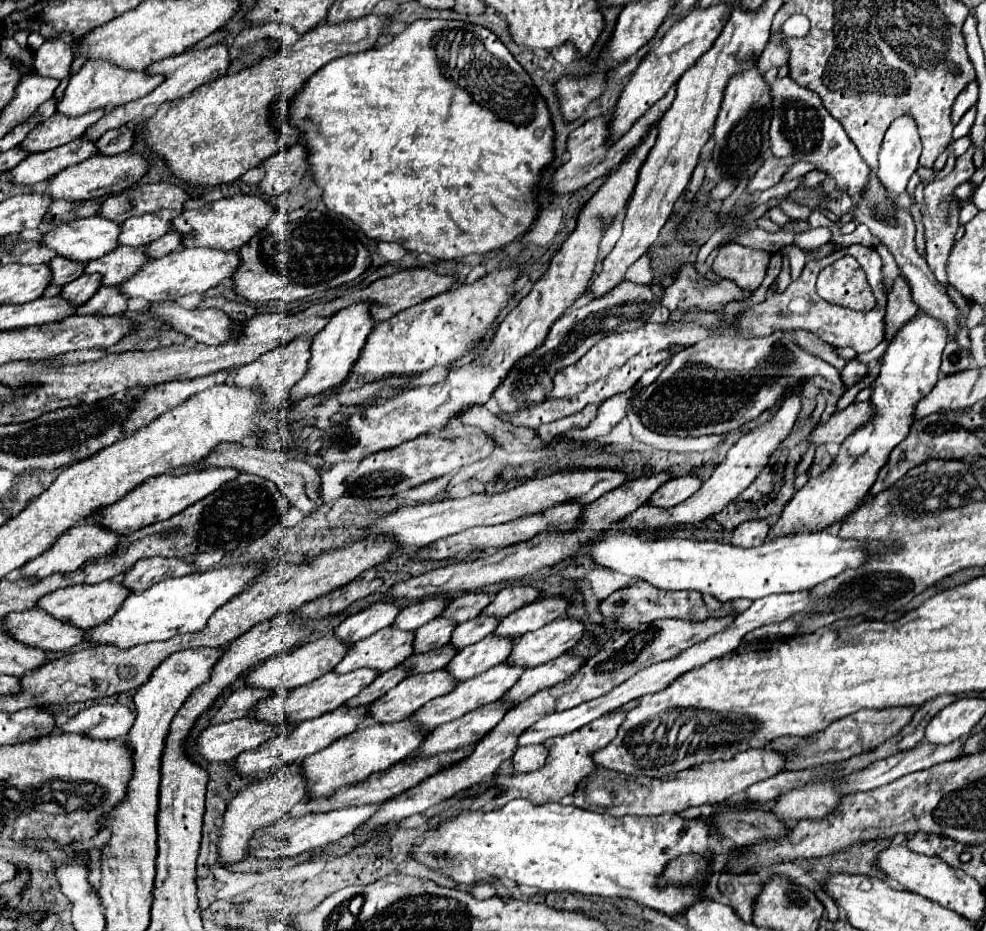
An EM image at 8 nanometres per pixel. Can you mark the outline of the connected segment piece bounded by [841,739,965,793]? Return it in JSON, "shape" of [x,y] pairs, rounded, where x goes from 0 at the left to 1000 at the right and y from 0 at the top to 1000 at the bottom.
{"shape":[[[969,794],[967,798],[960,798],[960,800],[946,800],[946,798],[934,796],[932,800],[928,800],[928,802],[922,805],[922,807],[914,807],[914,809],[908,809],[908,811],[904,811],[904,813],[900,813],[900,815],[891,815],[891,817],[887,817],[885,822],[881,822],[881,824],[869,828],[867,832],[863,830],[863,832],[857,837],[857,841],[853,843],[853,850],[857,850],[857,852],[883,850],[883,847],[889,847],[889,845],[894,845],[894,843],[898,843],[898,841],[904,841],[904,839],[908,839],[908,837],[920,832],[920,830],[928,830],[928,828],[934,828],[934,826],[942,826],[942,824],[952,822],[952,820],[958,820],[958,817],[967,817],[967,815],[971,815],[971,813],[975,811],[977,800],[979,800],[979,794]]]}

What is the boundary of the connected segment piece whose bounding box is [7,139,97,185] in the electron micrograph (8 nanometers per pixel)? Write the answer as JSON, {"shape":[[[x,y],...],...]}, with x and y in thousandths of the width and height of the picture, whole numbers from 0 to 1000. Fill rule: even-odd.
{"shape":[[[76,149],[62,158],[25,169],[17,179],[7,184],[7,188],[13,199],[35,199],[72,177],[78,177],[78,175],[90,171],[92,166],[96,166],[96,162],[98,160],[92,151]]]}

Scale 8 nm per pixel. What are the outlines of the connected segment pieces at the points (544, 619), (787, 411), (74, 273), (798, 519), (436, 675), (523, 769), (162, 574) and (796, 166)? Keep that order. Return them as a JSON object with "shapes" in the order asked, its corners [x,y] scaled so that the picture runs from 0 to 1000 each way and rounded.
{"shapes":[[[[559,641],[559,643],[547,643],[543,648],[537,648],[524,656],[520,656],[516,663],[510,663],[500,678],[506,684],[524,686],[537,678],[549,676],[557,667],[569,663],[575,654],[575,643]]],[[[802,424],[796,426],[794,433],[790,435],[790,439],[786,441],[784,450],[778,452],[776,456],[766,459],[764,463],[760,463],[758,467],[754,467],[737,487],[737,491],[727,499],[725,508],[711,521],[711,525],[707,530],[703,530],[699,536],[695,536],[693,540],[678,545],[678,547],[666,547],[666,545],[658,545],[658,542],[650,542],[644,551],[640,551],[634,560],[640,566],[650,566],[652,562],[658,562],[658,566],[668,568],[668,566],[687,566],[687,564],[695,564],[695,562],[707,562],[713,557],[723,555],[725,551],[729,551],[737,540],[741,540],[766,512],[768,508],[778,499],[782,487],[788,482],[788,478],[800,467],[808,446],[812,439],[812,431],[810,424]]],[[[56,276],[54,280],[50,280],[50,287],[52,287],[52,306],[60,308],[84,295],[84,282],[76,282],[64,276]]],[[[934,334],[908,358],[896,381],[894,398],[887,407],[887,418],[883,426],[883,433],[889,437],[889,450],[881,452],[865,467],[861,467],[855,474],[851,489],[845,493],[843,504],[833,512],[820,515],[818,521],[804,532],[804,536],[796,542],[790,560],[780,570],[778,579],[800,573],[839,568],[845,562],[857,557],[873,540],[881,523],[887,519],[891,504],[900,497],[906,480],[922,465],[930,429],[934,429],[948,416],[952,407],[954,379],[960,368],[962,358],[958,356],[958,351],[954,351],[954,347],[950,347],[950,343],[946,343],[942,336]]],[[[439,721],[431,725],[411,727],[403,738],[390,744],[386,751],[372,759],[372,774],[378,777],[401,777],[415,770],[419,764],[429,759],[441,749],[453,747],[461,740],[461,731],[449,721]]],[[[539,800],[539,802],[526,802],[520,811],[520,826],[524,830],[537,830],[545,828],[553,822],[557,813],[557,807],[553,800]]],[[[153,598],[139,603],[127,618],[125,628],[133,635],[147,635],[155,626],[163,626],[163,622],[175,622],[184,618],[192,618],[198,613],[198,607],[188,605],[184,600],[169,600],[169,598]]],[[[808,173],[808,175],[804,175],[804,177],[802,177],[802,179],[796,184],[796,188],[794,188],[794,194],[804,194],[804,192],[808,192],[808,190],[816,188],[818,184],[825,184],[825,182],[827,182],[825,177]]]]}

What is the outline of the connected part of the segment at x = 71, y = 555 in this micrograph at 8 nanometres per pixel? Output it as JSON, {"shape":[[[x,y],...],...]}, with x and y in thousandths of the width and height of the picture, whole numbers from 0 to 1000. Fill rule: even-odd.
{"shape":[[[86,557],[82,564],[76,564],[70,570],[66,570],[66,575],[60,575],[54,581],[54,588],[50,588],[50,592],[46,592],[38,600],[31,600],[29,605],[25,605],[21,609],[21,615],[27,618],[27,620],[42,622],[42,620],[50,620],[54,615],[70,615],[70,613],[76,613],[86,603],[90,603],[94,598],[102,598],[106,594],[113,594],[117,590],[119,581],[121,581],[121,575],[117,575],[117,573],[100,566],[94,557]]]}

